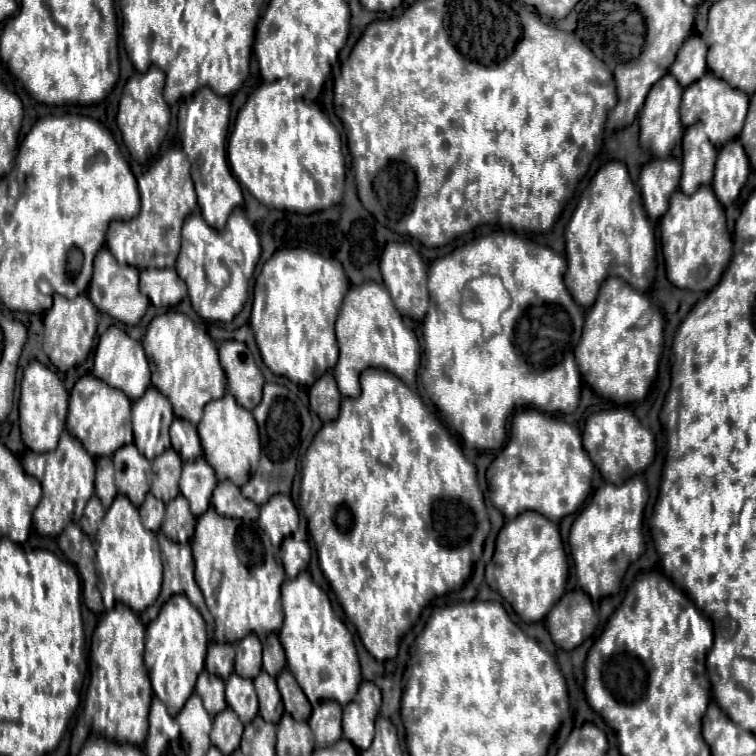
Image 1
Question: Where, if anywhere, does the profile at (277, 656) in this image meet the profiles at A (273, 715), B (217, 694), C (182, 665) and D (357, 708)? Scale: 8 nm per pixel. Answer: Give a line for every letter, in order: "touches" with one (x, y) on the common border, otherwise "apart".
A: touches (268, 674)
B: apart
C: apart
D: apart

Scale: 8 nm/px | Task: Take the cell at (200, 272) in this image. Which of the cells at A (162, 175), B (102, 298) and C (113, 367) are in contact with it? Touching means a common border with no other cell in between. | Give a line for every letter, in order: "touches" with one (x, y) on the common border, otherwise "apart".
A: touches (180, 236)
B: apart
C: apart

